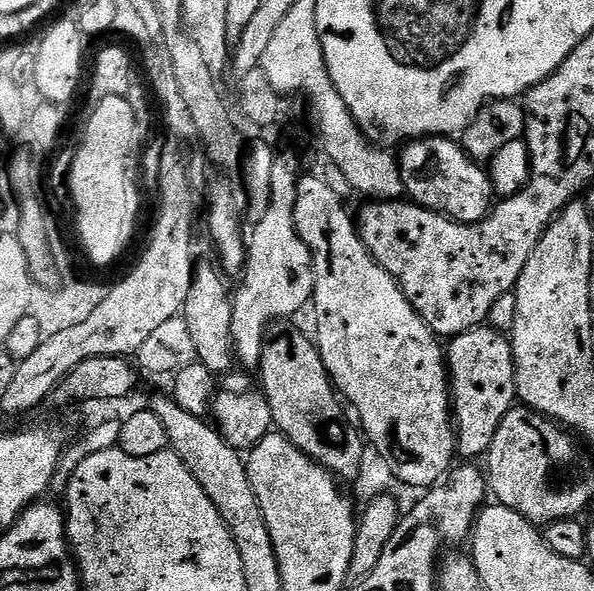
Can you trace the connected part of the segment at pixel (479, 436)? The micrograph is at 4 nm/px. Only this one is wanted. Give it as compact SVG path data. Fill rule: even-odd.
M488 324L476 326L448 343L447 365L458 455L465 460L484 459L503 416L507 416L518 401L512 341Z

